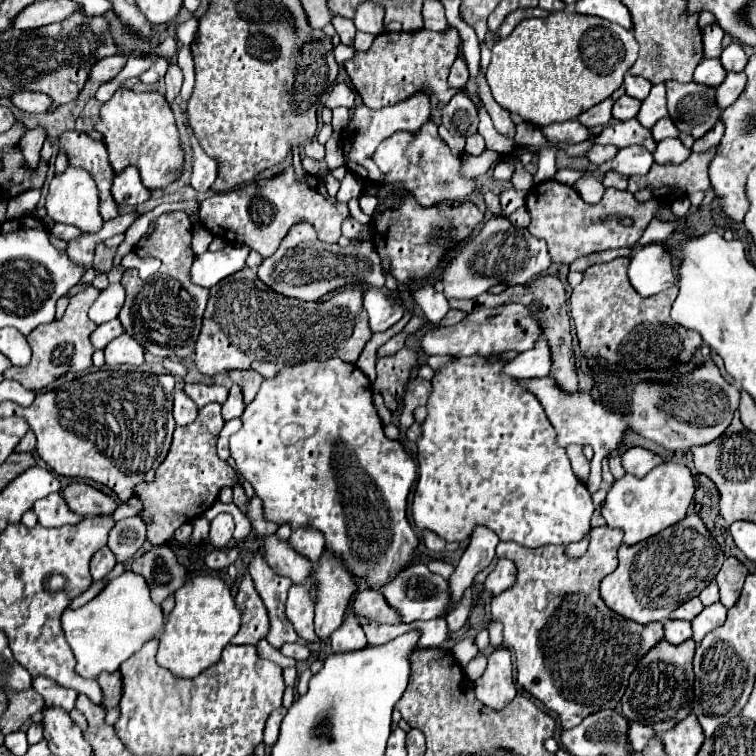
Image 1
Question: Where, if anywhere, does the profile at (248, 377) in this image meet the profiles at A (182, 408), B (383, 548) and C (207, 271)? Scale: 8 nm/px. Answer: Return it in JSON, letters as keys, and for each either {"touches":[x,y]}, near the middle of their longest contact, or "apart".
{"A":"apart","B":{"touches":[257,392]},"C":"apart"}

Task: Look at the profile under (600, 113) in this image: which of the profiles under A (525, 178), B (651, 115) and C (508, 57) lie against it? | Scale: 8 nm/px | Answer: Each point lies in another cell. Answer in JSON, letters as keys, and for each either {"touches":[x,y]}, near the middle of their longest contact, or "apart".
{"A":"apart","B":"apart","C":{"touches":[592,106]}}

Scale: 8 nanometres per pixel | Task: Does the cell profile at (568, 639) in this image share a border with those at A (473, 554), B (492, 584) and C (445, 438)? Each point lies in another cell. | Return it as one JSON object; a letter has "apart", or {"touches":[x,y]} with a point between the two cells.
{"A":{"touches":[495,549]},"B":{"touches":[515,575]},"C":{"touches":[531,547]}}

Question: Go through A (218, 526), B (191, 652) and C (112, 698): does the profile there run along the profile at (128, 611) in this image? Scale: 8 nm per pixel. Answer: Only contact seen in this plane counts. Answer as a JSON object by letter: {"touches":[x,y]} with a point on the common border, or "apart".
{"A":"apart","B":{"touches":[162,627]},"C":{"touches":[106,672]}}

